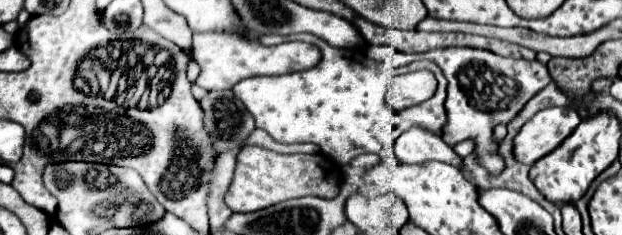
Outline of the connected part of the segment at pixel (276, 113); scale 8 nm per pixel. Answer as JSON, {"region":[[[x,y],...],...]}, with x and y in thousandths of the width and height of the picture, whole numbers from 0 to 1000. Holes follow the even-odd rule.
{"region":[[[423,145],[416,179],[423,196],[442,196],[465,170],[487,170],[506,187],[516,213],[516,264],[506,289],[452,315],[452,323],[410,323],[387,340],[375,366],[375,400],[397,451],[407,485],[413,545],[429,553],[445,604],[503,604],[516,630],[519,655],[539,672],[545,698],[561,698],[568,672],[580,655],[606,655],[613,672],[632,664],[635,596],[658,553],[661,536],[677,536],[709,587],[709,553],[715,545],[715,417],[719,417],[719,340],[693,255],[661,264],[648,289],[629,298],[625,323],[616,315],[613,264],[593,247],[577,204],[535,204],[523,170],[503,145],[468,145],[465,162],[445,145]],[[667,298],[693,298],[703,332],[699,400],[667,451],[648,468],[629,468],[619,443],[619,374],[625,332],[667,306]]]}

